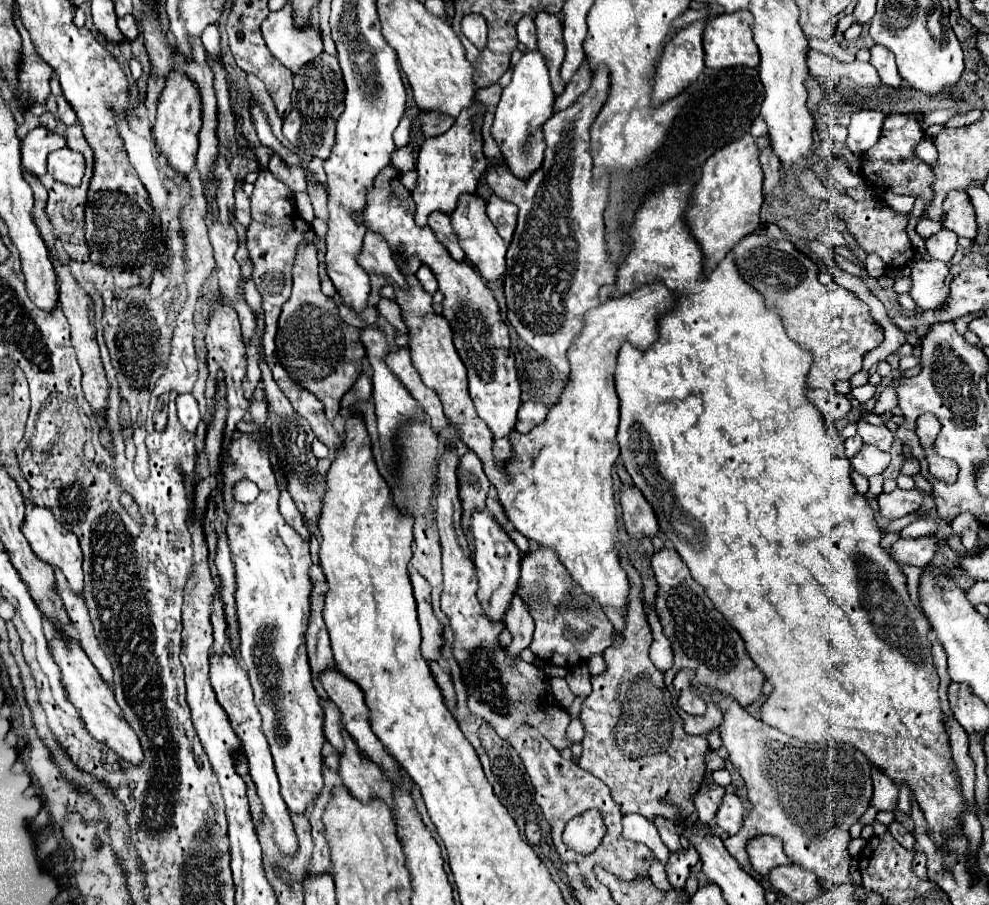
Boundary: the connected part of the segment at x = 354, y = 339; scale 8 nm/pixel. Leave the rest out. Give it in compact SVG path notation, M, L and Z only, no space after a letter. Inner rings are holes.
M301 243L293 265L293 293L283 305L277 331L277 353L289 375L313 395L317 395L327 409L327 419L335 419L339 401L353 387L361 375L365 345L361 343L361 329L341 321L331 297L323 295L319 285L319 261L315 243Z

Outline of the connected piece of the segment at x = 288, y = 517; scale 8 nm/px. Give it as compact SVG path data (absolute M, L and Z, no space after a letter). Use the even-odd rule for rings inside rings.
M287 491L281 493L281 499L279 499L279 511L281 511L283 519L285 519L291 527L297 527L299 535L303 535L305 539L309 539L309 531L307 531L305 525L303 525L303 517L299 515L299 511L297 511L297 507L295 507L295 503L293 503L293 499L291 499L291 495L289 495Z

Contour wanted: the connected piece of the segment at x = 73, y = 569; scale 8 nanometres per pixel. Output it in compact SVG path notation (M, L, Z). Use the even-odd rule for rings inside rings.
M33 507L23 523L23 535L27 537L27 541L31 543L35 555L39 559L43 559L45 563L49 563L53 569L61 569L63 575L67 577L69 587L81 595L83 593L83 553L79 547L79 539L75 539L75 535L71 535L71 531L67 531L61 523L57 523L57 519L51 515L51 511L47 511L45 507Z

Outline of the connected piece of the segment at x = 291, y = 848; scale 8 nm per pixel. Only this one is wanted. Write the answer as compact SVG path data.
M225 651L223 655L211 655L211 685L217 693L217 701L221 703L221 707L229 715L229 721L231 721L233 731L241 743L243 753L247 755L251 779L257 785L257 793L263 801L263 813L265 813L265 817L271 819L271 823L275 827L275 833L273 833L275 843L279 845L279 849L283 853L295 853L297 851L297 837L293 833L293 823L291 823L287 805L283 803L283 797L279 793L279 779L275 775L269 743L267 743L265 735L261 733L261 719L259 719L259 711L253 703L253 691L251 691L251 683L247 679L247 671L241 667L235 651Z

